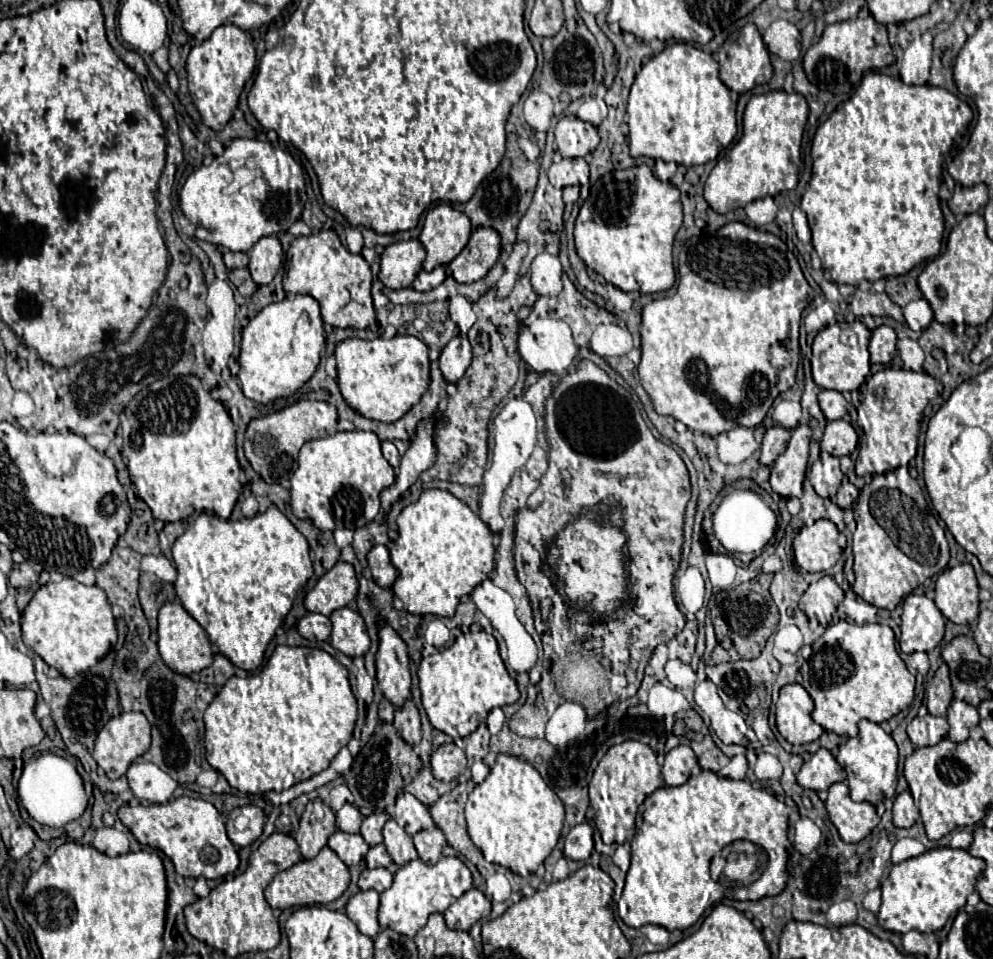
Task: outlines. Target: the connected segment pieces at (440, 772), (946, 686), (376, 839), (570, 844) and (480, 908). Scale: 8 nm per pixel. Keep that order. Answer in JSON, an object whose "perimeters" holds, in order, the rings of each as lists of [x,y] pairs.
{"perimeters":[[[[443,744],[431,754],[433,776],[443,782],[451,782],[465,772],[467,758],[465,752],[455,744]]],[[[941,664],[935,672],[935,676],[927,682],[925,688],[927,694],[927,708],[933,716],[945,716],[947,708],[953,700],[953,688],[949,682],[949,668],[947,664]]],[[[373,812],[371,816],[365,816],[363,818],[363,824],[361,824],[361,836],[365,838],[365,842],[369,846],[375,846],[375,844],[381,844],[383,842],[383,836],[381,836],[381,830],[383,830],[383,824],[389,820],[391,816],[387,812]]],[[[587,822],[571,828],[565,836],[565,856],[571,860],[587,860],[593,852],[593,830]]],[[[477,888],[467,890],[455,904],[445,910],[445,920],[449,928],[469,930],[477,920],[489,916],[491,902]]]]}

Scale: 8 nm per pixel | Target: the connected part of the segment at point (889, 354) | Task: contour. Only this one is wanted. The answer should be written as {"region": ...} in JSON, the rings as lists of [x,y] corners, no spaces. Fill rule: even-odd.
{"region":[[[891,326],[875,328],[873,336],[871,336],[871,342],[869,342],[871,362],[879,362],[879,364],[891,362],[897,354],[895,342],[897,342],[897,336],[895,336],[895,330]]]}

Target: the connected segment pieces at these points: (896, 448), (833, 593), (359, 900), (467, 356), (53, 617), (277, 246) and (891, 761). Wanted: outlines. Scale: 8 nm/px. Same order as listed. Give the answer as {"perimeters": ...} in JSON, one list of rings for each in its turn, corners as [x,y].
{"perimeters":[[[[881,370],[867,380],[863,400],[857,407],[857,425],[864,434],[858,434],[859,455],[855,462],[857,476],[883,474],[897,466],[908,466],[917,453],[919,424],[925,406],[939,396],[939,384],[927,372],[913,370]]],[[[823,576],[817,582],[809,584],[799,600],[799,608],[807,614],[809,620],[817,620],[821,626],[829,626],[841,600],[841,586],[833,580],[833,576]]],[[[359,892],[347,902],[347,916],[357,924],[359,932],[375,938],[381,930],[377,920],[379,910],[379,892]]],[[[455,336],[439,356],[439,368],[447,382],[457,382],[471,364],[471,344],[467,336]]],[[[73,578],[41,586],[23,610],[21,628],[25,646],[37,652],[65,678],[73,678],[95,666],[117,642],[115,618],[105,592],[97,586],[85,586]]],[[[263,236],[249,250],[249,272],[253,280],[261,284],[269,284],[277,274],[283,260],[283,248],[277,236]]],[[[861,720],[859,734],[839,746],[837,762],[847,772],[847,784],[851,790],[851,798],[855,802],[879,804],[885,798],[893,796],[893,776],[895,776],[895,788],[897,788],[897,744],[891,738],[891,734],[887,734],[879,724]]]]}

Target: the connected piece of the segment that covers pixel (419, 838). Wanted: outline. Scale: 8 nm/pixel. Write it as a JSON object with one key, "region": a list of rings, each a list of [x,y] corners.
{"region":[[[433,828],[433,830],[417,832],[413,836],[413,842],[415,842],[415,848],[419,852],[419,858],[425,864],[435,864],[441,858],[445,836],[443,836],[443,832],[439,828]]]}

